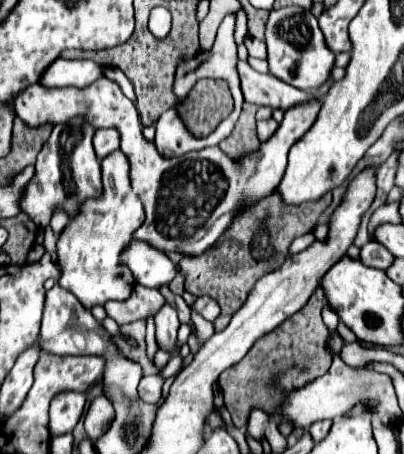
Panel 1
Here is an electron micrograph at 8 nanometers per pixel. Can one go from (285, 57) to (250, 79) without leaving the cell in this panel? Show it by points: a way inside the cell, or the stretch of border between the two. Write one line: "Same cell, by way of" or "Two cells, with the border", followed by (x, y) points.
Two cells, with the border (270, 74), (273, 74), (275, 77), (281, 79), (281, 81), (289, 83), (289, 85), (292, 85), (297, 89), (302, 89), (306, 92), (313, 92)

